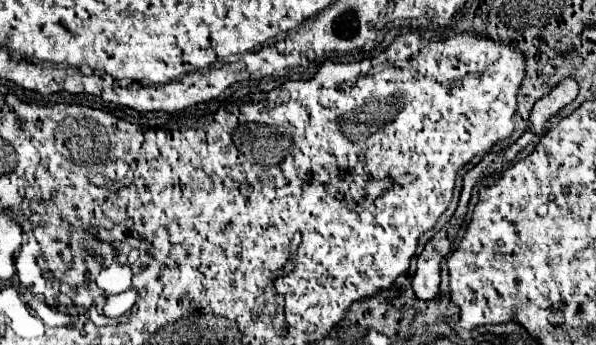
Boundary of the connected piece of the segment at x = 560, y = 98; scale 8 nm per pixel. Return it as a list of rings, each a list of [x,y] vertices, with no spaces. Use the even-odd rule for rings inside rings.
[[[565,78],[563,82],[559,82],[559,86],[555,86],[547,96],[543,96],[541,100],[535,102],[533,110],[531,110],[531,118],[529,118],[529,128],[525,130],[525,134],[511,146],[511,148],[519,148],[519,152],[531,144],[539,134],[543,134],[545,124],[549,122],[549,118],[557,116],[571,100],[575,100],[579,92],[579,86],[573,78]]]

